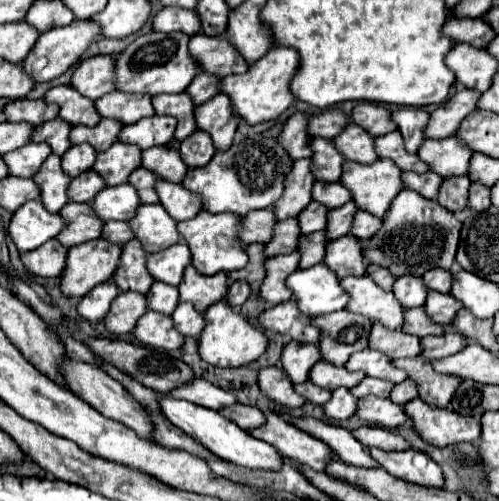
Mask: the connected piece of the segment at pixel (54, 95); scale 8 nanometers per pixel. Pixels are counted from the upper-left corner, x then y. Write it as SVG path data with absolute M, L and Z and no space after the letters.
M68 85L54 87L46 93L46 101L60 105L58 115L72 125L94 127L102 121L102 117L94 107L94 101L82 97L78 91L74 91L74 87L68 87Z

